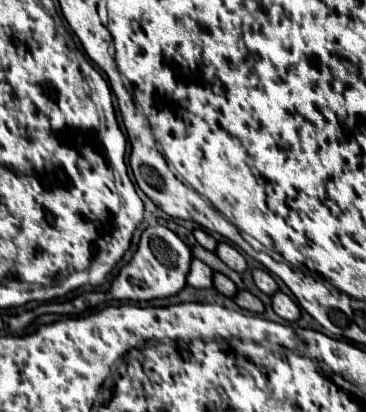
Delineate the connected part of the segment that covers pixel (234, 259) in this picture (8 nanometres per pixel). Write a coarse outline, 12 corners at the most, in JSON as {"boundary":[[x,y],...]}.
{"boundary":[[218,244],[216,256],[226,266],[244,272],[246,260],[234,246]]}

